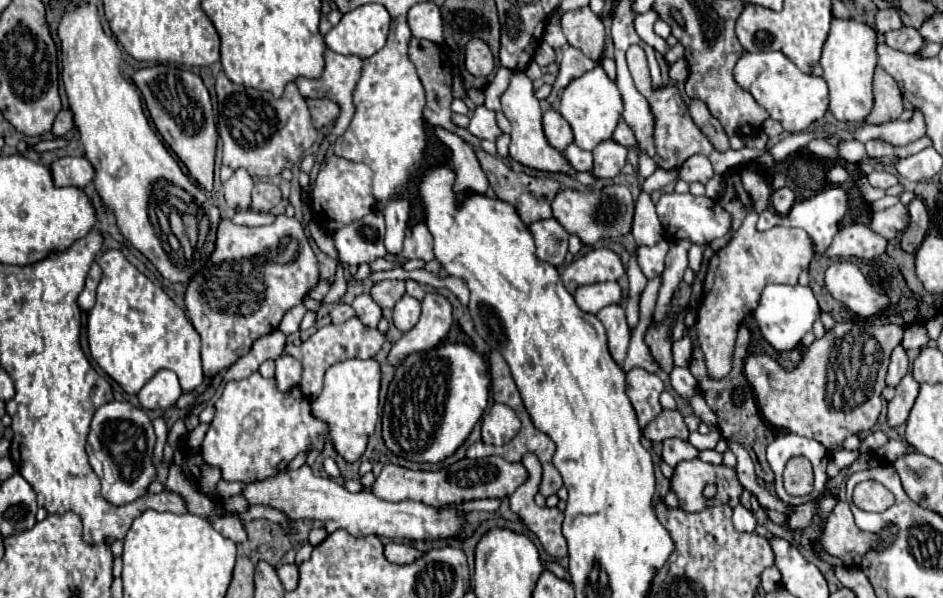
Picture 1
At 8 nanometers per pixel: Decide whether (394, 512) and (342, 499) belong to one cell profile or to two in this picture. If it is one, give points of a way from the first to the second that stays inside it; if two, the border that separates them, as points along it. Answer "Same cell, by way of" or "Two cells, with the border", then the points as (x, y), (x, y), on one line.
Same cell, by way of (368, 506)

